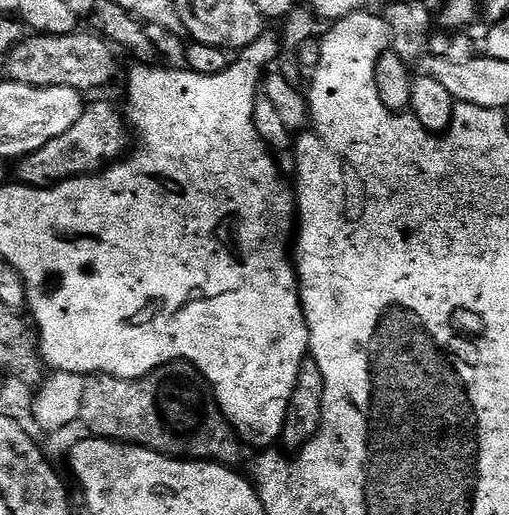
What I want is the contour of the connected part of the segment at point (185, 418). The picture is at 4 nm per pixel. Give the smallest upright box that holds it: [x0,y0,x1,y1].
[80,362,243,469]

